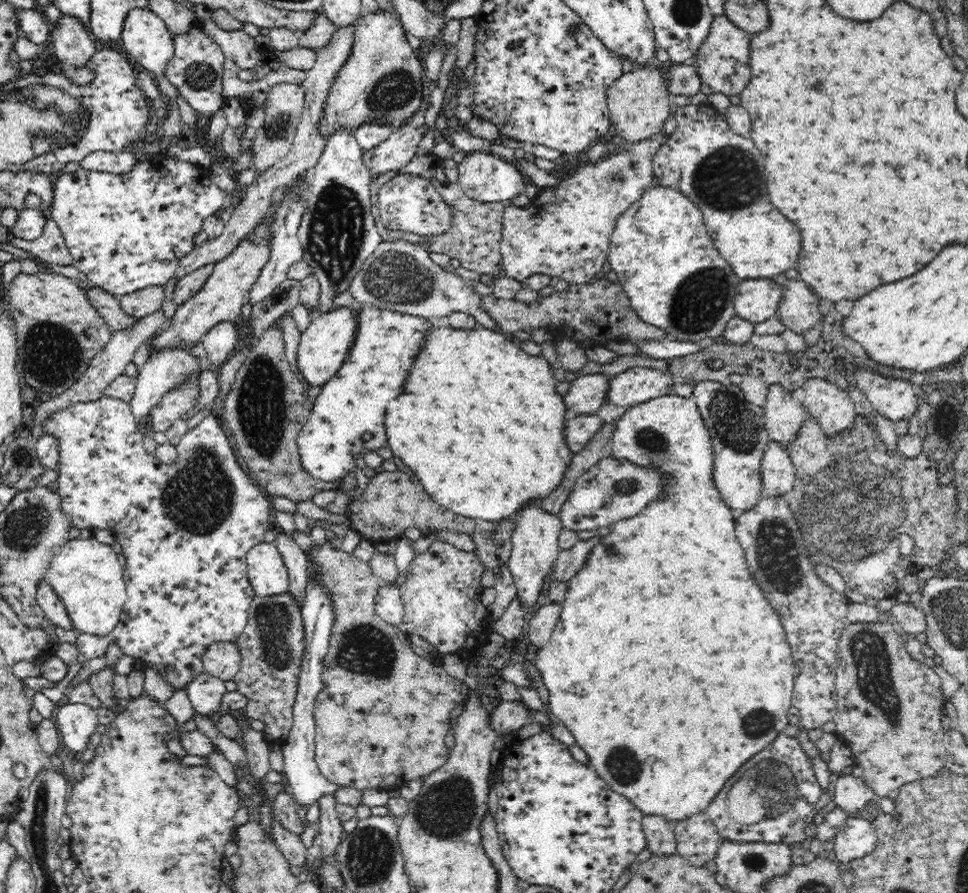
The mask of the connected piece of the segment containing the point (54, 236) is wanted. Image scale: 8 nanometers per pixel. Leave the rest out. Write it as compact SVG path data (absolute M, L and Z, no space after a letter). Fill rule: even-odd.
M47 215L44 230L37 240L24 241L14 237L11 244L14 247L30 251L46 263L74 266L74 259L66 247L62 232L51 216Z

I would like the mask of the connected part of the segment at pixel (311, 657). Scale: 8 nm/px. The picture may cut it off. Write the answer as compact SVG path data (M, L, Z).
M314 526L310 532L294 531L292 537L300 545L300 548L307 555L309 563L309 575L304 589L302 607L302 619L304 619L304 637L306 637L306 648L302 658L302 666L299 676L299 686L293 707L293 732L291 736L280 742L285 774L283 782L286 784L286 792L292 794L299 806L302 804L315 804L316 799L324 793L334 793L341 787L326 780L320 773L315 761L315 719L314 707L316 698L323 689L322 672L324 670L324 658L328 654L330 638L332 638L332 628L336 622L336 609L334 609L334 599L332 591L322 583L322 571L320 565L314 561L312 550L324 546L329 542L326 529Z

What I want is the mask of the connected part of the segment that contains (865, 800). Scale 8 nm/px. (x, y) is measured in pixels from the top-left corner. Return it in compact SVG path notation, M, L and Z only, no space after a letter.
M839 775L833 779L832 787L835 791L834 802L850 816L867 815L867 804L874 802L881 811L888 814L895 812L895 799L880 797L872 791L867 783L853 775Z

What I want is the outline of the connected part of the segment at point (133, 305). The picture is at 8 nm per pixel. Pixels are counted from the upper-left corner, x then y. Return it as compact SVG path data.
M149 287L138 290L119 299L120 307L128 316L139 319L150 314L152 311L160 310L164 302L165 294L162 287Z

